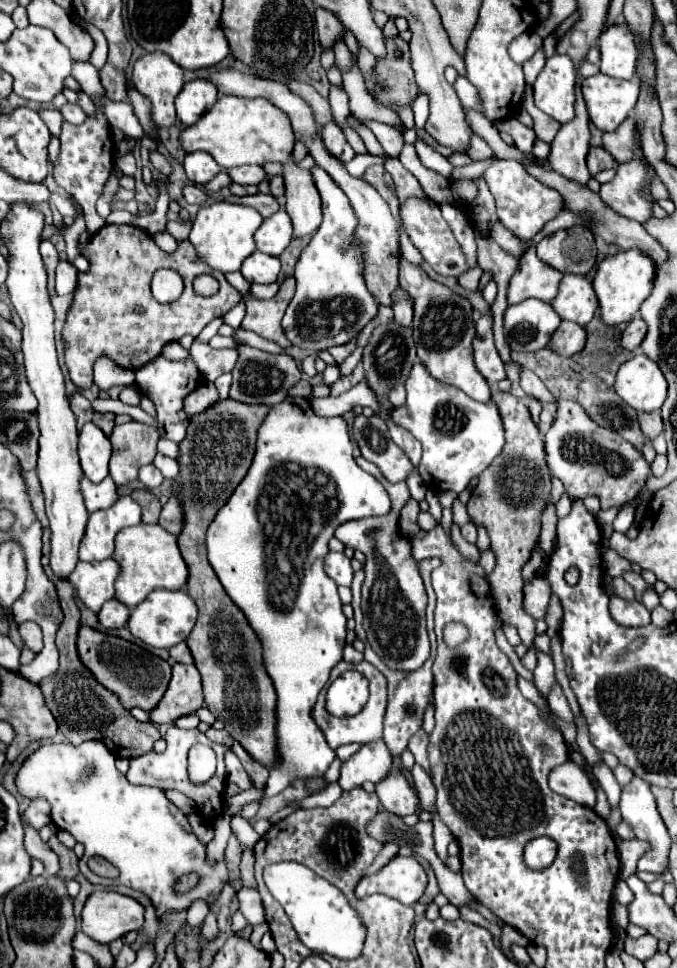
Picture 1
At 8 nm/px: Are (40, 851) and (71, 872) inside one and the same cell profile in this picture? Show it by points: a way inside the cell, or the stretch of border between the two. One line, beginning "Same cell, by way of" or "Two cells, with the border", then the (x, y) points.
Two cells, with the border (48, 843), (50, 845), (50, 848), (52, 848), (52, 850), (54, 850), (54, 852), (59, 856), (59, 877)

